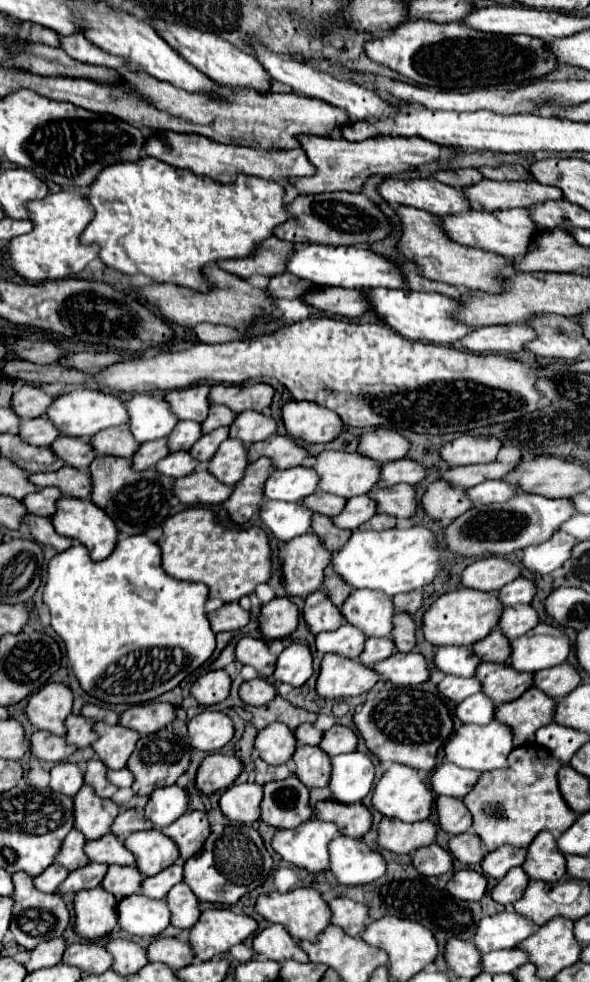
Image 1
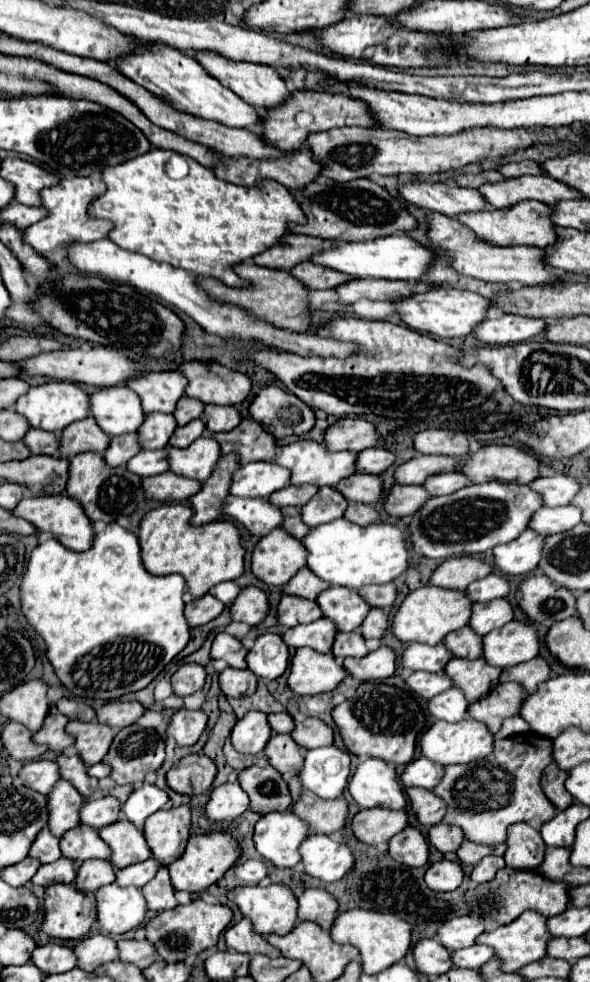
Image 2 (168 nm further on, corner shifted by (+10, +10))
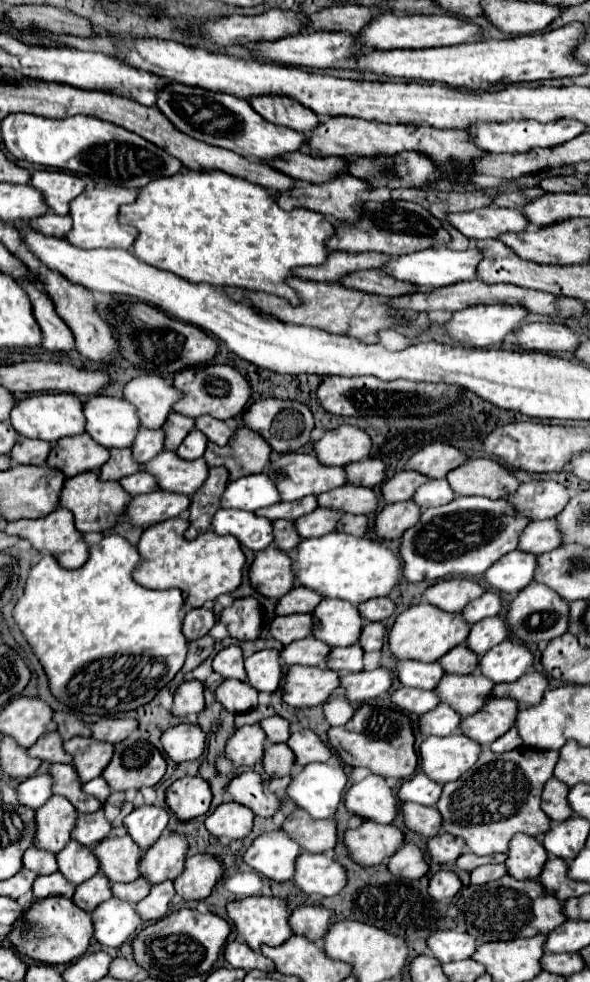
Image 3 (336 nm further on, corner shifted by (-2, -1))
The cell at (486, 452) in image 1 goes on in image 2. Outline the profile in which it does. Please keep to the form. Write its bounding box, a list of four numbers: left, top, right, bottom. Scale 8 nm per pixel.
[414,428,468,458]

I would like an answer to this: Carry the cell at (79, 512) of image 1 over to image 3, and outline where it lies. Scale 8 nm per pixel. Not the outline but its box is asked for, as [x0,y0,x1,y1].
[4,507,88,569]

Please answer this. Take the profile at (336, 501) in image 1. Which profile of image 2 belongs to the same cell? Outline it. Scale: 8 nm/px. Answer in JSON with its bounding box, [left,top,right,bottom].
[270,484,318,506]

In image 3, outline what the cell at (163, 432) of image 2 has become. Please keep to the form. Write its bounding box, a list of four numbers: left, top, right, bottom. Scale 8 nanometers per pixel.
[130,427,164,463]

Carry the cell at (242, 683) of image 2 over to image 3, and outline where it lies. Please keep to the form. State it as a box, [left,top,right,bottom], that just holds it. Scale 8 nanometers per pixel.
[214,681,258,713]

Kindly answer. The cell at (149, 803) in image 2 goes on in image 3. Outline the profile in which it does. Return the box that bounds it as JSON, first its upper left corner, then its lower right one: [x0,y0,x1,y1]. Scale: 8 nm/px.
[124,805,170,851]

